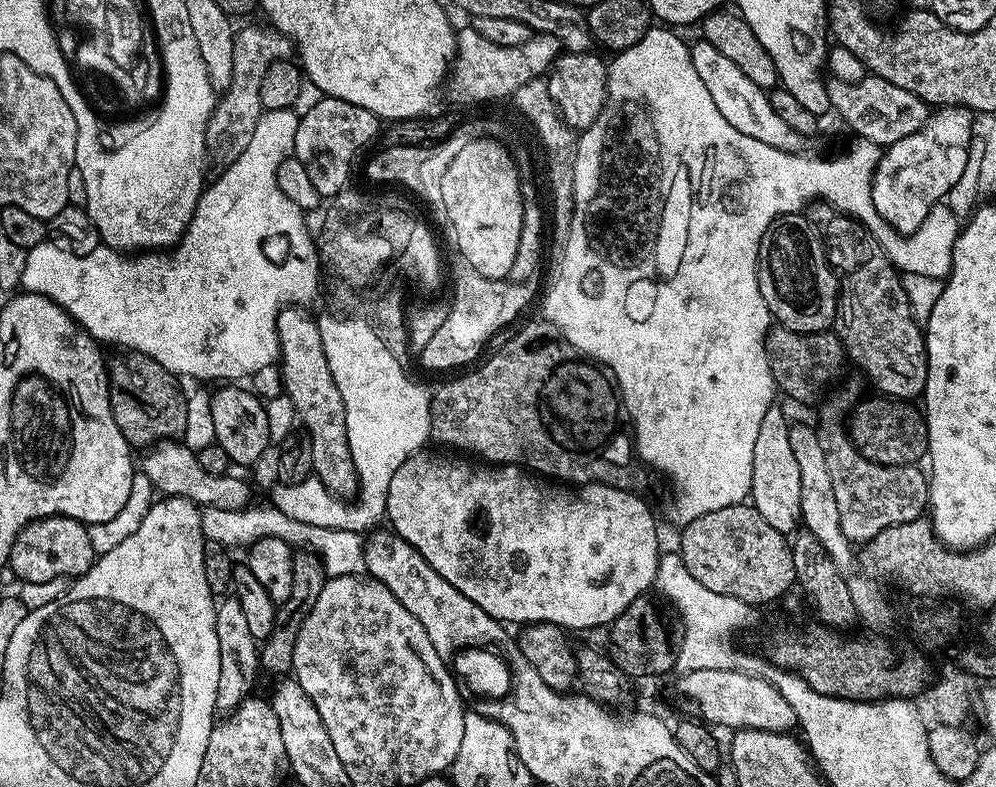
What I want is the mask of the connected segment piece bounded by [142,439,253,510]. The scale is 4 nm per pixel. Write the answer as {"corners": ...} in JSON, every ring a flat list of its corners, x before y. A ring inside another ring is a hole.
{"corners":[[175,439,159,441,143,453,142,471,150,478,157,493,164,496,181,496,193,500,197,506,204,508,221,508,222,510,238,510,249,507,253,499,252,488,244,480,233,474,208,474,199,464,199,458,193,449]]}

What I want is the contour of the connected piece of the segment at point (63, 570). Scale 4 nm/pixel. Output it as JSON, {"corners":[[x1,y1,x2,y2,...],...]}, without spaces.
{"corners":[[46,516,43,520,36,520,32,524,26,525,14,538,14,546,10,550,8,568,17,576,17,581,29,584,30,582,50,582,54,578,79,578,87,574,92,569,93,564,98,559,98,553,90,542,88,533,89,525,80,520,75,520,69,516]]}

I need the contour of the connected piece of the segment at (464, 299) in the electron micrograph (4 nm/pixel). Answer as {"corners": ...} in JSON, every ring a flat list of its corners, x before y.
{"corners":[[460,266,456,272,456,293,450,299,449,316,442,326,438,327,434,336,427,342,424,349,418,352,420,364,424,368,429,368,432,372,448,372,451,368,463,369,471,365,476,355,484,348,484,343,491,338,495,332,500,332,528,303,532,300,531,283,513,283,512,280,505,278,503,280,491,280,486,278,480,272,475,272,473,268]]}

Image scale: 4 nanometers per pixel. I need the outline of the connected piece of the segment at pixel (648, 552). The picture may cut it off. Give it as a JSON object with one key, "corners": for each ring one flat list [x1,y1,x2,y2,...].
{"corners":[[421,450,410,457,406,462,402,462,402,466,394,474,394,478,390,478,390,490,386,498,386,520,391,531,397,536,401,536,406,542,410,542,410,546,414,546,414,550,418,550,418,554,422,554,422,558,426,558,426,562,430,562,430,566,434,566,434,570,438,570,438,574,442,574,442,578,446,578,446,582,450,582,450,586,454,586,454,590,458,590,462,594,466,594,466,598,470,598,470,602,474,602,478,606,482,606,482,610,486,610,486,614,490,614,495,620,507,622,509,625,523,626,526,624,557,624,565,630,573,630,572,628,600,628,611,625,612,621,626,610,628,606,638,597,645,595,656,583,656,571,658,570,658,562,662,555,662,547,660,548,660,536,656,533,656,520,652,517,652,512,648,509,648,504,640,496,635,496,632,490,628,488,612,488,608,484,581,484,579,486,561,486,556,482,549,482,544,478,537,478,535,475,529,474,525,469,514,465,506,464,503,466,493,466,487,462,473,462,468,458,461,458,456,454,448,454,452,456,439,456,436,452,428,452,429,450]]}

